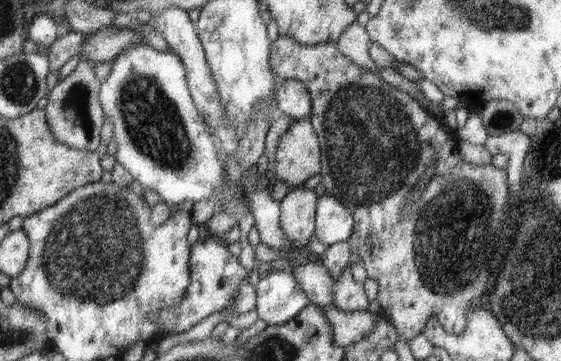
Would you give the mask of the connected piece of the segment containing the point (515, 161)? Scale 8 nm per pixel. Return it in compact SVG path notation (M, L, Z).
M520 130L507 132L501 135L488 135L484 148L493 155L509 154L506 174L510 193L514 196L521 191L521 174L523 173L523 158L529 150L531 139Z

